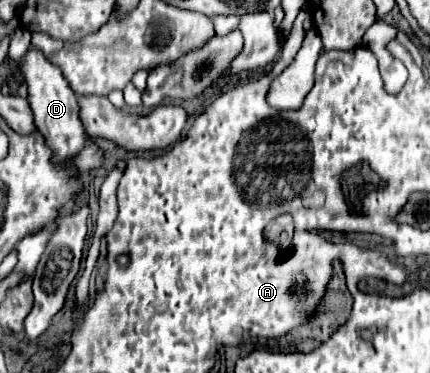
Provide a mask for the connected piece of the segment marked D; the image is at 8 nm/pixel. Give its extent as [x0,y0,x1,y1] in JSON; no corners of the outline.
[19,46,87,176]

